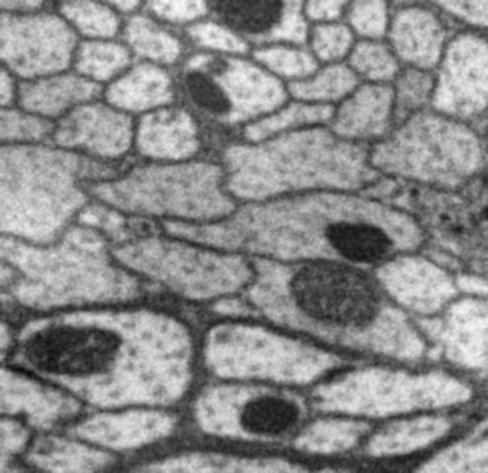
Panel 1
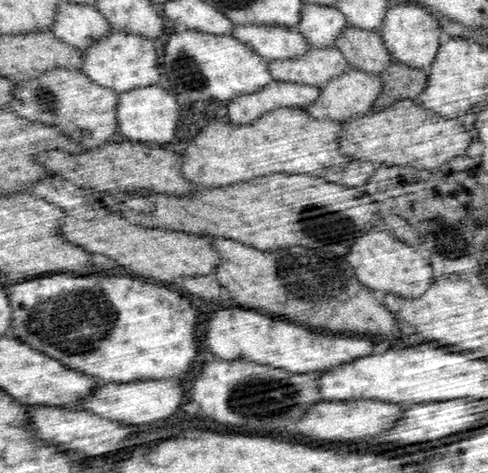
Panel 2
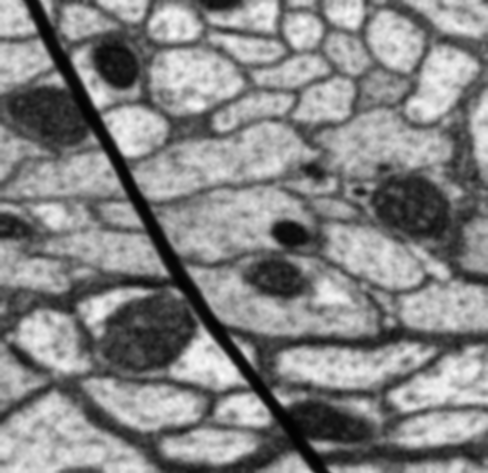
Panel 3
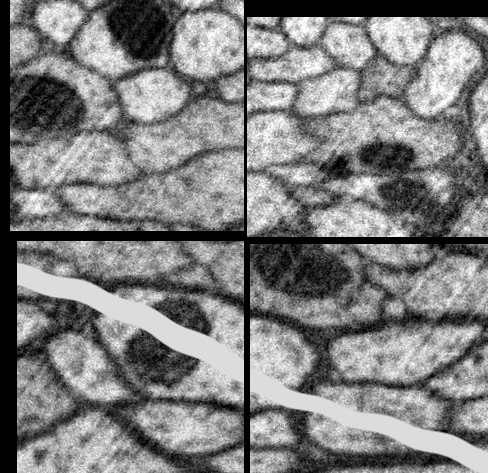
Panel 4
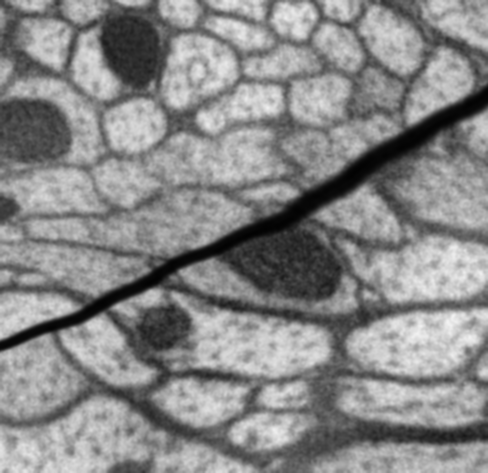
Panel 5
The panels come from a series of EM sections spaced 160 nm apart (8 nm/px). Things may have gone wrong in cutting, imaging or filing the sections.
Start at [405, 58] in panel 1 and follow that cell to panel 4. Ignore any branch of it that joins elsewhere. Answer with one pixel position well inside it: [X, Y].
[402, 34]

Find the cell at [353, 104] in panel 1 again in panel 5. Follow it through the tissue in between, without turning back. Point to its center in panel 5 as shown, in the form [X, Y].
[319, 101]

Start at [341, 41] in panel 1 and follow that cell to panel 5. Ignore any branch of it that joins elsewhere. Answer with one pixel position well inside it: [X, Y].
[293, 20]

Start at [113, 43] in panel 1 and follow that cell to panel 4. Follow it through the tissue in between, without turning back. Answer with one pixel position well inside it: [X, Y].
[60, 19]

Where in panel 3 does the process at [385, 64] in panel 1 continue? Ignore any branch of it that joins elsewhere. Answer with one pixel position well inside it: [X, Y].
[347, 52]

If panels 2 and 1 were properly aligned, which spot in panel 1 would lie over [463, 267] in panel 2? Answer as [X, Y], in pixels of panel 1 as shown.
[482, 274]

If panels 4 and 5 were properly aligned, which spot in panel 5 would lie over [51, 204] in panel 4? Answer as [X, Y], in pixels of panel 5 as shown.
[47, 237]

